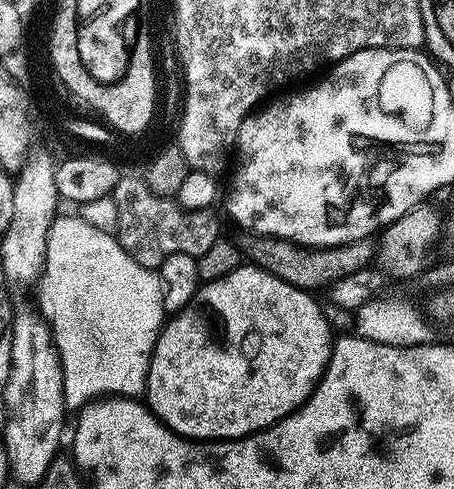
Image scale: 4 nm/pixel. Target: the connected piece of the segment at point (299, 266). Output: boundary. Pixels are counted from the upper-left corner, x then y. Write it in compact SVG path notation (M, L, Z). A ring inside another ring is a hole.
M375 236L354 239L345 245L332 245L317 251L305 251L291 241L279 241L276 237L255 238L256 246L252 249L251 260L267 273L290 283L296 289L317 291L325 285L331 287L344 277L369 268L378 257L378 241Z

